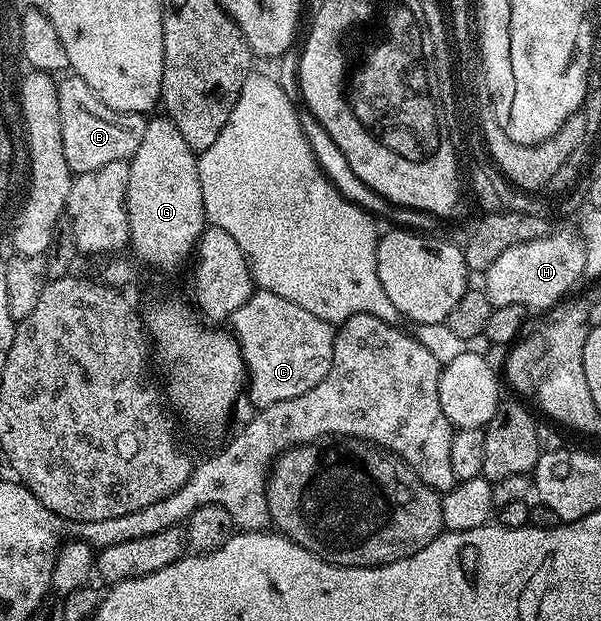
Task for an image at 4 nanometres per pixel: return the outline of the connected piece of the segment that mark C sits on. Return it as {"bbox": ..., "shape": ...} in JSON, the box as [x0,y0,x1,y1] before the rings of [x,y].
{"bbox":[229,288,335,410],"shape":[[[256,288],[251,297],[233,311],[229,329],[243,356],[249,393],[251,389],[251,401],[256,410],[305,395],[305,391],[325,379],[333,363],[335,329],[332,325],[305,311],[305,307],[297,307],[297,303],[289,303],[289,299],[273,295],[273,291]]]}

